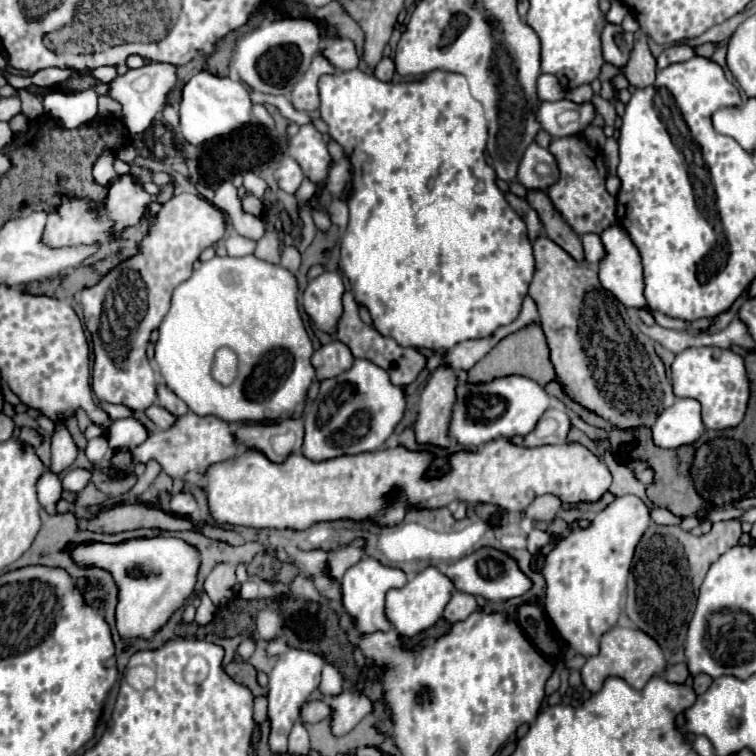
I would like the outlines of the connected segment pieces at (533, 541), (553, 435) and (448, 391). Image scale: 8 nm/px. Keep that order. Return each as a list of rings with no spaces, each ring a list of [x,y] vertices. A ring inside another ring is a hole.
[[[533,530],[531,534],[529,534],[529,544],[527,544],[527,548],[529,548],[529,552],[531,554],[537,554],[543,546],[547,546],[551,540],[553,540],[555,536],[551,534],[551,532],[545,532],[545,530]]]
[[[549,408],[537,422],[537,428],[525,436],[525,446],[545,446],[545,444],[565,444],[571,428],[571,418],[563,410]]]
[[[437,368],[419,402],[419,416],[415,422],[415,440],[417,444],[429,444],[437,448],[449,448],[449,416],[455,402],[457,378],[449,368]]]

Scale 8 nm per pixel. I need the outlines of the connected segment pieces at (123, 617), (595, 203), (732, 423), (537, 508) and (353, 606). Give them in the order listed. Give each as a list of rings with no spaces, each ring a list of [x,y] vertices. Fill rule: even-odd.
[[[145,538],[145,540],[127,540],[121,544],[83,544],[83,546],[73,546],[73,558],[77,564],[85,564],[83,556],[89,556],[89,564],[99,566],[99,568],[107,568],[113,576],[115,582],[119,586],[119,604],[117,604],[117,630],[121,636],[135,640],[139,638],[151,638],[155,630],[159,630],[167,618],[179,608],[183,606],[195,586],[195,576],[197,576],[197,568],[199,568],[199,554],[197,550],[179,540],[179,538]],[[135,568],[139,568],[139,576],[135,574]]]
[[[571,136],[571,138],[555,138],[549,144],[549,152],[555,156],[559,166],[559,180],[547,188],[547,194],[553,202],[553,206],[561,212],[565,222],[581,236],[581,234],[601,234],[605,228],[609,228],[617,216],[615,216],[615,198],[605,190],[605,164],[595,154],[597,150],[587,144],[583,136]]]
[[[687,348],[679,352],[671,364],[671,384],[675,396],[695,398],[703,406],[703,424],[711,430],[735,428],[747,408],[749,380],[739,354],[723,348]]]
[[[545,494],[545,496],[537,496],[525,510],[527,518],[539,520],[539,522],[549,522],[557,516],[557,512],[561,510],[561,500],[553,494]]]
[[[365,556],[355,566],[351,566],[345,576],[341,578],[341,592],[343,592],[343,606],[345,610],[357,620],[359,632],[387,632],[391,630],[391,622],[385,616],[385,594],[389,588],[401,588],[407,582],[407,576],[399,568],[391,568],[381,564],[377,558]]]

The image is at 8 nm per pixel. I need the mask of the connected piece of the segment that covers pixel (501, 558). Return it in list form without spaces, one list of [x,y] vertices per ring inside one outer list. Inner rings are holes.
[[[483,546],[483,548],[475,550],[473,554],[449,564],[445,574],[455,584],[457,590],[473,594],[473,596],[483,596],[483,598],[493,600],[493,602],[499,602],[499,600],[505,602],[511,598],[525,596],[533,588],[533,580],[521,572],[521,568],[513,556],[509,556],[501,550],[489,548],[489,546]]]

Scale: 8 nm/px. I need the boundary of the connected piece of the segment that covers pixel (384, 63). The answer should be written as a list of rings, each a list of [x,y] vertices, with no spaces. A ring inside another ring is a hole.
[[[383,58],[383,60],[377,64],[377,68],[373,70],[373,74],[375,74],[379,80],[383,80],[383,82],[391,82],[391,80],[393,80],[393,74],[395,74],[395,64],[393,64],[393,60],[391,60],[391,58]]]

